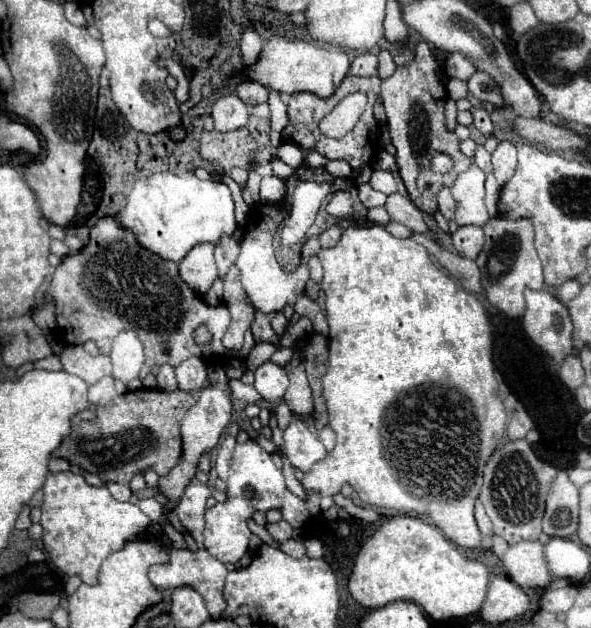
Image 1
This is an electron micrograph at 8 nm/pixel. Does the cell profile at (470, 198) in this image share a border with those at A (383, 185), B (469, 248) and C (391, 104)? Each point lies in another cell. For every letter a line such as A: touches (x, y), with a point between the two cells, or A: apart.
A: apart
B: touches (471, 224)
C: touches (460, 173)

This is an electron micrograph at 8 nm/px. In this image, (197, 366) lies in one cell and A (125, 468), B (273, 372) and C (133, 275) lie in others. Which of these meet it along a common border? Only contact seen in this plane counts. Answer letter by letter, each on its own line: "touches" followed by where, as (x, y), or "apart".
A: touches (185, 390)
B: apart
C: touches (193, 356)

